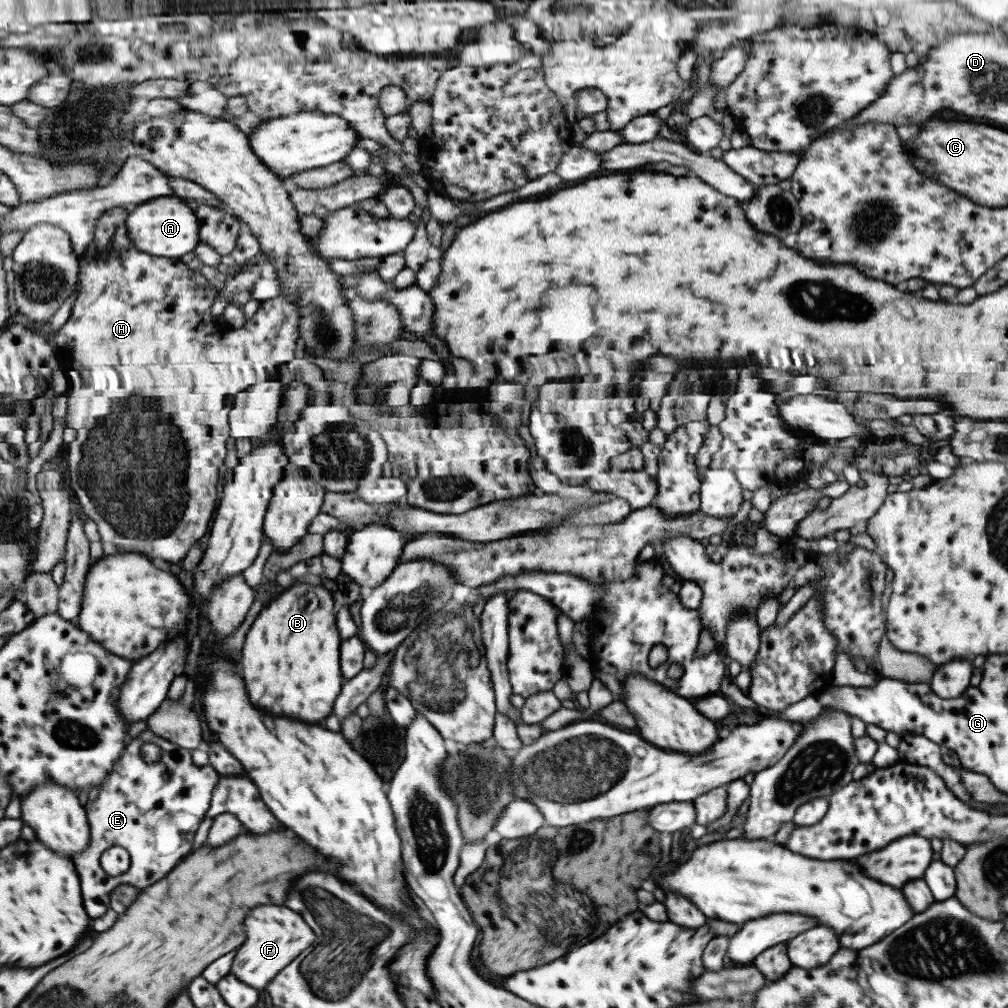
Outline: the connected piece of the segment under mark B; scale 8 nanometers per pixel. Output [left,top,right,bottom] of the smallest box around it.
[240,580,341,722]

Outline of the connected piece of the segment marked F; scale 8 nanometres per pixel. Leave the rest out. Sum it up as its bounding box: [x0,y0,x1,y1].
[231,906,315,990]

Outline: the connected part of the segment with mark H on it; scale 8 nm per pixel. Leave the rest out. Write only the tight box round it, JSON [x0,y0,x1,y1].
[54,206,298,564]

